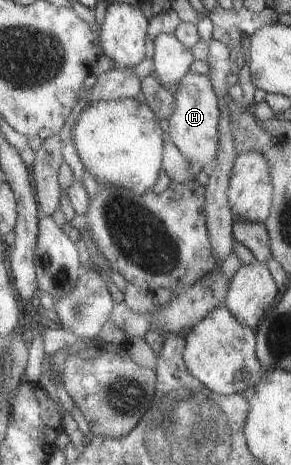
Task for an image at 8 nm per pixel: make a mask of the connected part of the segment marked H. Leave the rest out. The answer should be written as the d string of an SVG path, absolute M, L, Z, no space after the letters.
M188 70L171 91L173 106L167 117L169 140L190 164L196 165L200 170L208 170L218 150L218 122L221 112L213 85L206 75Z

